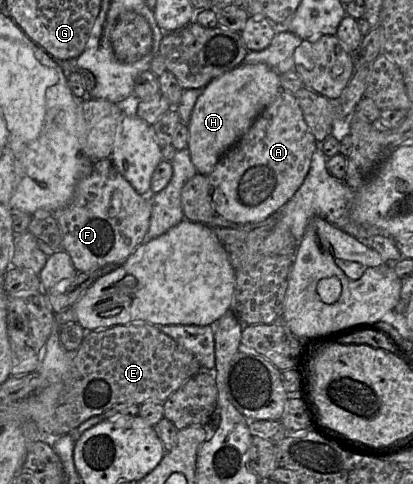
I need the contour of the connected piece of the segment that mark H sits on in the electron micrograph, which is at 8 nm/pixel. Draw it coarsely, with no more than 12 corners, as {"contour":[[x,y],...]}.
{"contour":[[264,63],[202,89],[187,124],[209,174],[281,90]]}

